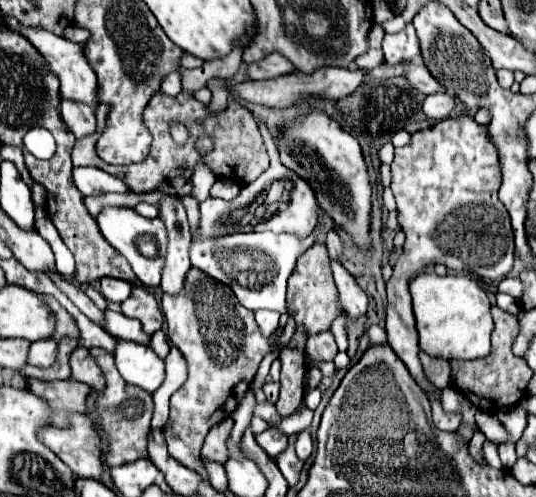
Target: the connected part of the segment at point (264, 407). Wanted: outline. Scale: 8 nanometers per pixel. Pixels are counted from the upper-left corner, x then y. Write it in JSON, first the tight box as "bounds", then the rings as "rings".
{"bounds":[254,402,280,424],"rings":[[[258,402],[256,408],[254,408],[254,416],[260,416],[262,420],[266,420],[270,424],[274,424],[274,422],[280,420],[280,414],[276,412],[276,408],[274,408],[272,402]]]}

